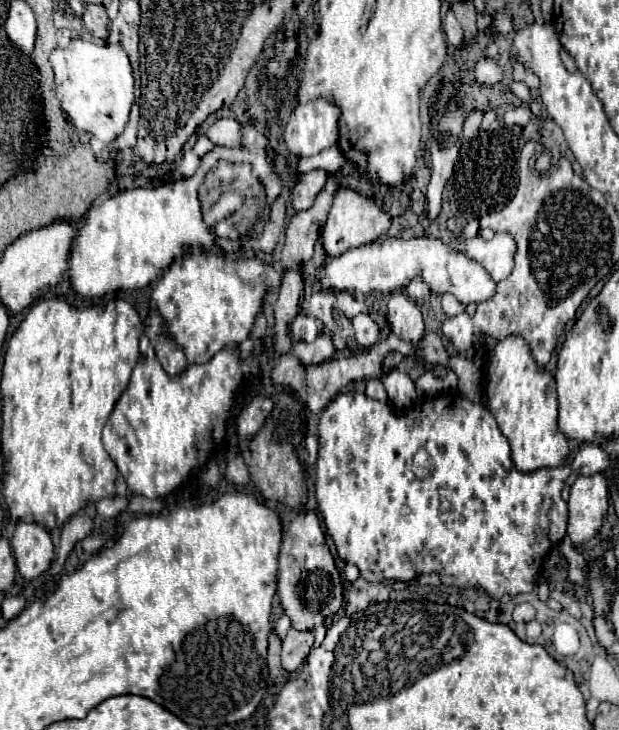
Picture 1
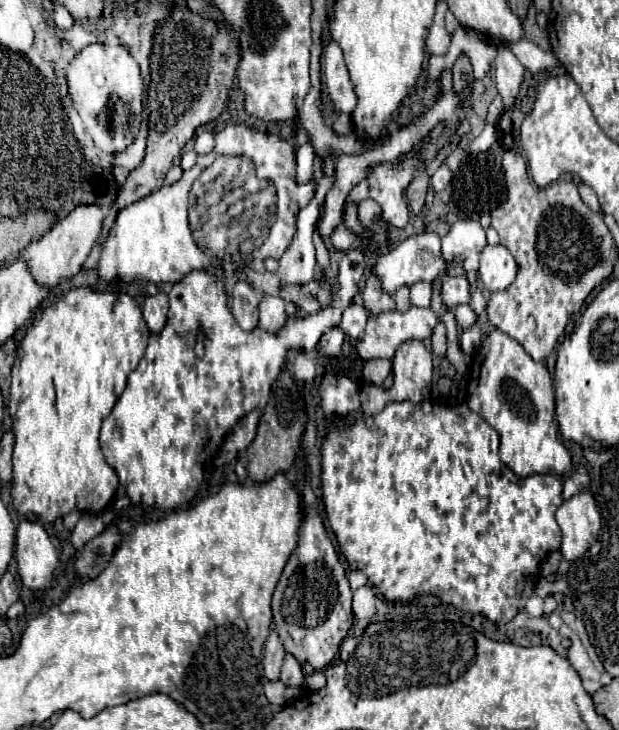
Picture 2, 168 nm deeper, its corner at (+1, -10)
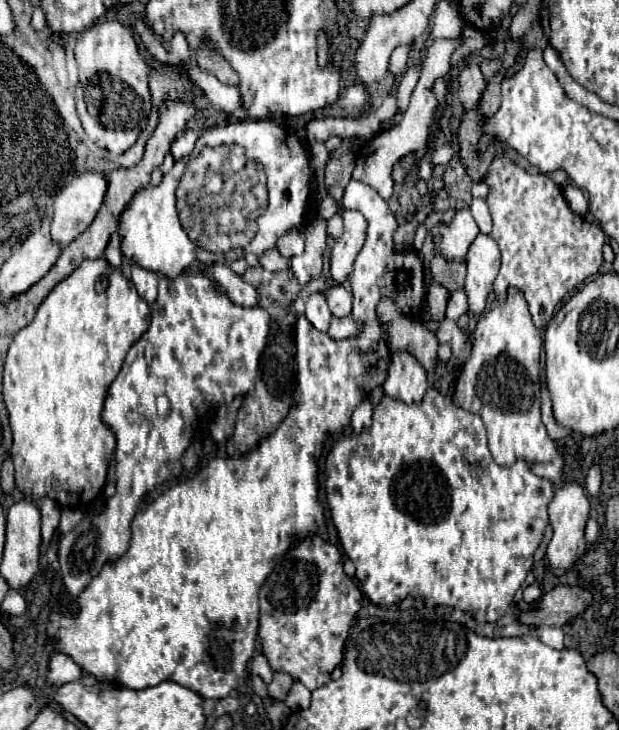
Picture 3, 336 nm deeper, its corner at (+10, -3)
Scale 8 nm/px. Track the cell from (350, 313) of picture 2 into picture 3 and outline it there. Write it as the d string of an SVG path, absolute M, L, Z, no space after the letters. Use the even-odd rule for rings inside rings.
M332 285L326 291L328 307L334 317L346 317L352 311L352 293L344 285Z

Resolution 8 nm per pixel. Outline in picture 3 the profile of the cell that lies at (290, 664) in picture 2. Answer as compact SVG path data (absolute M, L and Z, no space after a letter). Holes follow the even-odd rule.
M274 673L274 681L268 685L268 695L276 701L284 701L292 687L292 677L286 673Z

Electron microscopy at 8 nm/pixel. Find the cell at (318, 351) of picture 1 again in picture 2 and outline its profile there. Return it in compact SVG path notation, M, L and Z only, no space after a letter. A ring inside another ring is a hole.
M335 326L333 330L325 332L317 344L317 352L323 356L323 358L337 358L341 356L341 350L343 350L343 338L345 334L341 332L339 326Z

